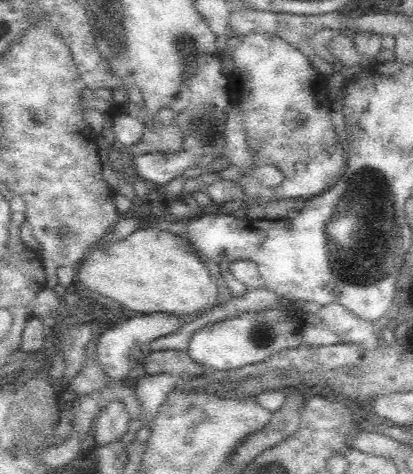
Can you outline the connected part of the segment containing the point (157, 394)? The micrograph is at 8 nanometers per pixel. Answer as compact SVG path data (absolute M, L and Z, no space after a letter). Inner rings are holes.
M142 374L142 378L136 382L136 398L144 410L144 428L150 428L152 420L158 416L162 402L166 400L168 392L176 388L174 378L160 374L160 376L146 376Z

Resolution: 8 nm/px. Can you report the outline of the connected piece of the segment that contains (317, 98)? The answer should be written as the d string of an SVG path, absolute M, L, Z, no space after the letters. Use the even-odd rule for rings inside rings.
M252 32L240 38L238 48L232 50L232 56L236 62L236 70L228 74L228 94L232 106L238 106L244 118L246 136L258 138L258 152L254 154L254 164L264 166L272 164L278 166L278 170L284 174L284 182L280 188L274 188L272 200L286 200L286 198L310 198L316 194L322 194L330 190L338 178L342 176L342 170L346 168L344 158L346 150L336 142L336 132L332 128L332 118L336 116L336 102L328 98L330 84L328 76L322 76L312 60L304 56L298 48L294 48L286 36L272 36L266 32Z

